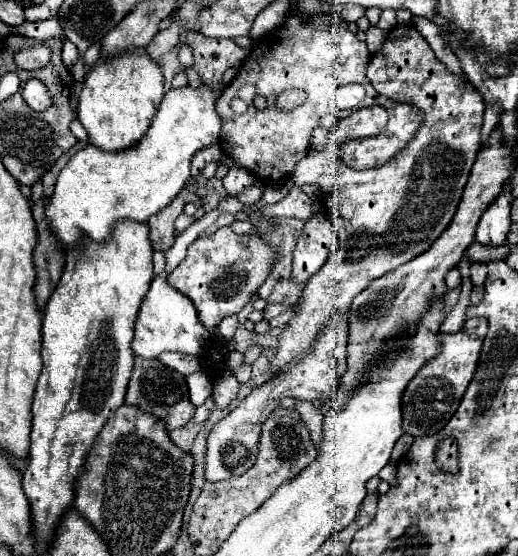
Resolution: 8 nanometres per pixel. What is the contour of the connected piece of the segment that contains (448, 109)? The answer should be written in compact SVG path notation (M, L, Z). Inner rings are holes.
M396 25L388 31L386 41L382 49L372 55L366 77L370 79L372 87L386 95L392 101L406 101L416 105L426 113L426 121L418 131L418 139L410 143L398 157L388 161L382 167L368 169L368 171L352 171L346 167L340 159L330 159L328 149L326 151L308 151L306 159L302 159L292 175L292 181L302 187L302 183L314 183L320 185L322 193L330 197L336 205L326 205L326 215L330 215L334 229L340 237L340 249L328 257L324 267L312 275L302 287L302 295L298 301L296 315L288 321L288 325L282 329L282 335L278 339L278 349L274 357L270 359L270 375L268 381L274 379L280 371L284 371L288 365L302 361L310 351L314 349L316 337L322 333L326 323L336 317L338 313L344 313L350 309L350 303L354 297L364 291L372 279L382 277L388 271L394 271L396 267L408 263L422 251L430 247L430 243L436 241L436 237L446 229L450 219L454 217L454 211L458 207L458 199L462 197L462 187L466 185L466 179L470 175L470 167L476 159L476 153L480 149L480 129L482 129L482 117L484 117L484 103L482 95L474 91L472 85L464 85L456 75L452 75L444 63L438 63L434 57L434 51L426 43L426 39L412 27L412 25Z

